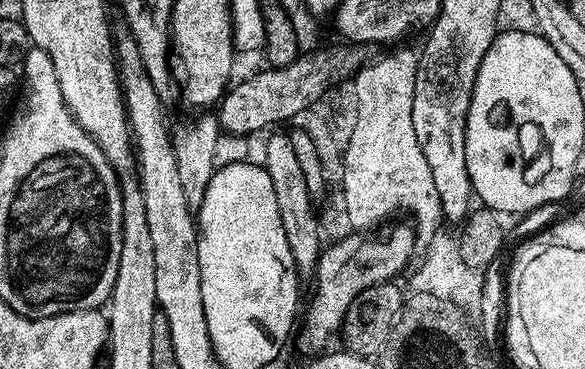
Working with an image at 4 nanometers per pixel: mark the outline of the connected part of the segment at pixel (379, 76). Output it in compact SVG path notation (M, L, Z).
M394 51L391 55L380 56L375 63L367 62L352 80L358 110L356 129L352 132L352 141L349 142L347 152L343 157L342 200L347 206L345 215L348 216L352 227L362 233L381 228L383 226L381 223L397 211L407 211L408 214L414 215L413 226L417 234L422 237L433 234L444 219L432 172L417 143L415 126L412 125L412 101L413 90L416 86L418 58L419 56L414 51L413 53Z

